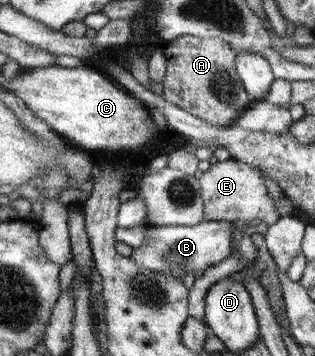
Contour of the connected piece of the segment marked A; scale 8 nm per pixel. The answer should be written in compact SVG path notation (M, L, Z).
M182 35L163 45L166 57L166 74L163 93L169 103L192 113L207 124L218 127L233 126L239 115L255 102L244 88L237 73L237 51L220 39L203 39Z

